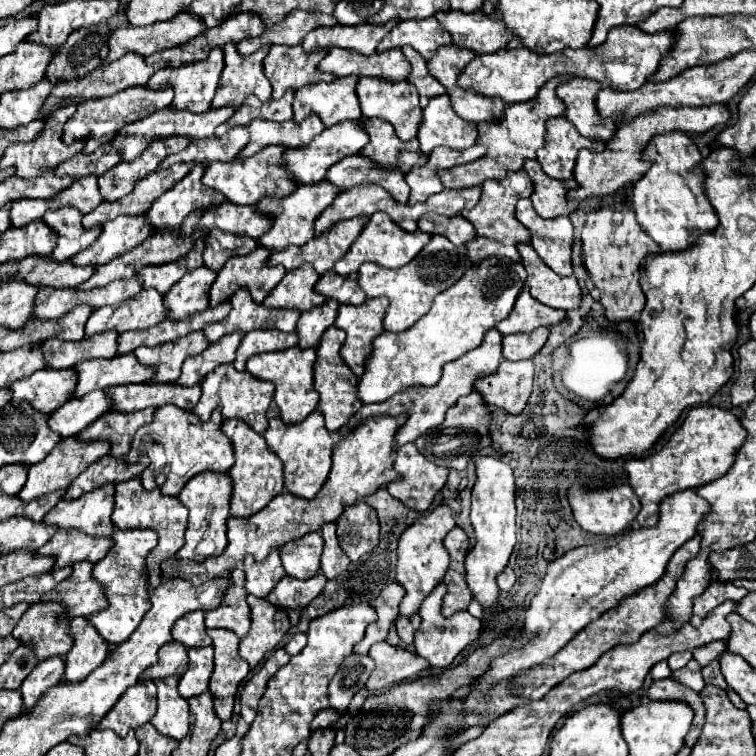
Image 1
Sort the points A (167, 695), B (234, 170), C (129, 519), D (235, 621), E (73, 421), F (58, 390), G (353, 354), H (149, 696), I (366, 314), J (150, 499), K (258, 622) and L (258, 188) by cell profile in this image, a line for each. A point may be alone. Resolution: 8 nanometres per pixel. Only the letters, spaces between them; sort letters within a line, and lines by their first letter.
A
B L
C J
D
E
F
G I
H
K

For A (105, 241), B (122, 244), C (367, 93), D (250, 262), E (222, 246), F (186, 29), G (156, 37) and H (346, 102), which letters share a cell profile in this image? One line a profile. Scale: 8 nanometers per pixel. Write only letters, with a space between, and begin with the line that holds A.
A B
C
D
E
F G
H

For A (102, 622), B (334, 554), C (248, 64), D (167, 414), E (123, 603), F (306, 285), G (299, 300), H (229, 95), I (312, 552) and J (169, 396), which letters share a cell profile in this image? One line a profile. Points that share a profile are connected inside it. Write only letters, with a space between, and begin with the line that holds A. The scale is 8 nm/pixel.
A E
B
C H
D
F G
I
J

